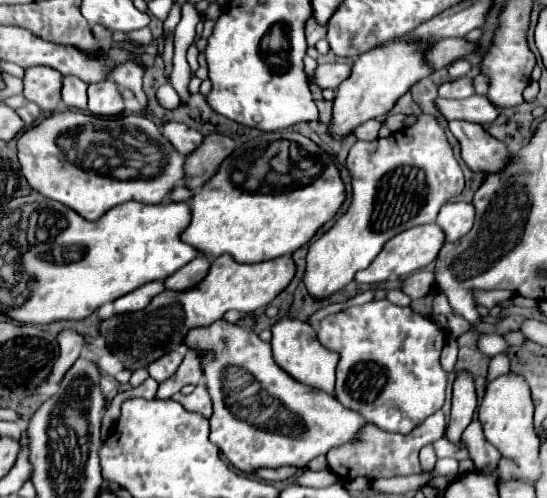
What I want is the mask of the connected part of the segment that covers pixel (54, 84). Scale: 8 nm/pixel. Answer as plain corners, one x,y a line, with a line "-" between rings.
29,67
23,77
23,97
51,113
61,103
61,79
63,75
51,67

